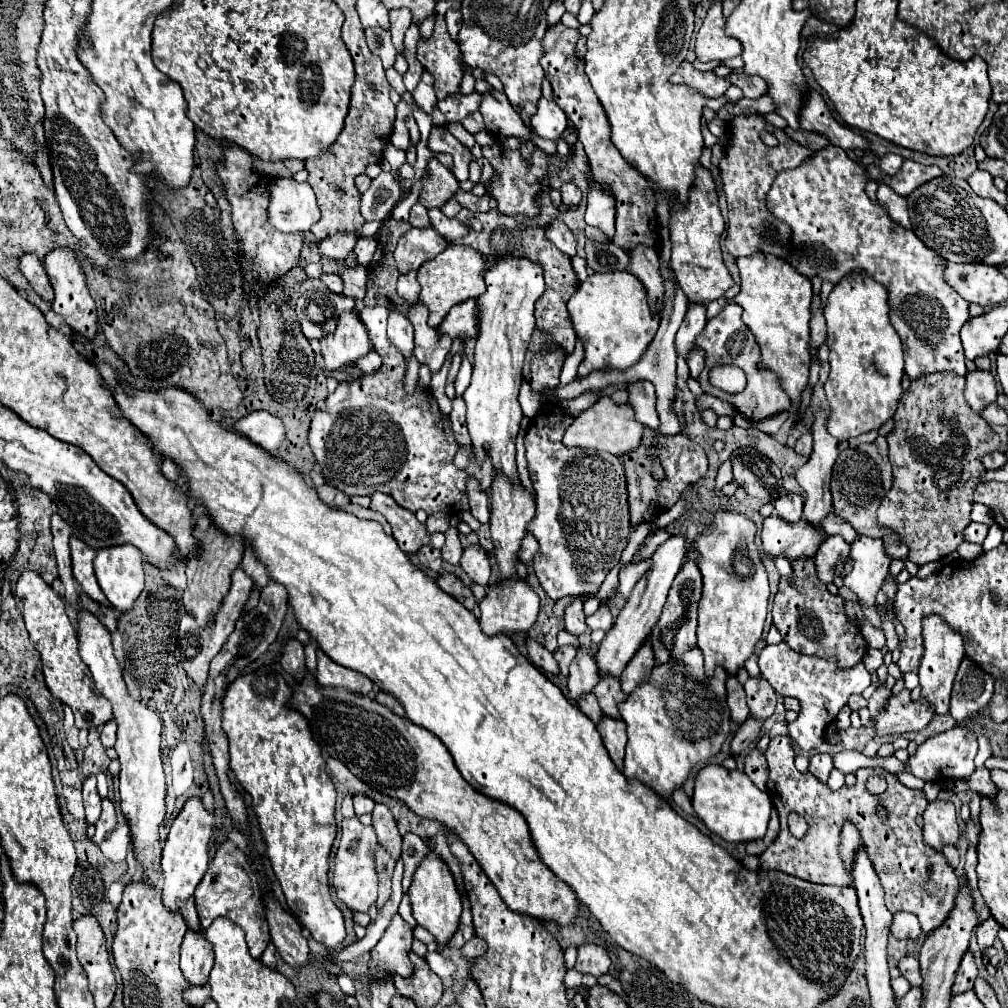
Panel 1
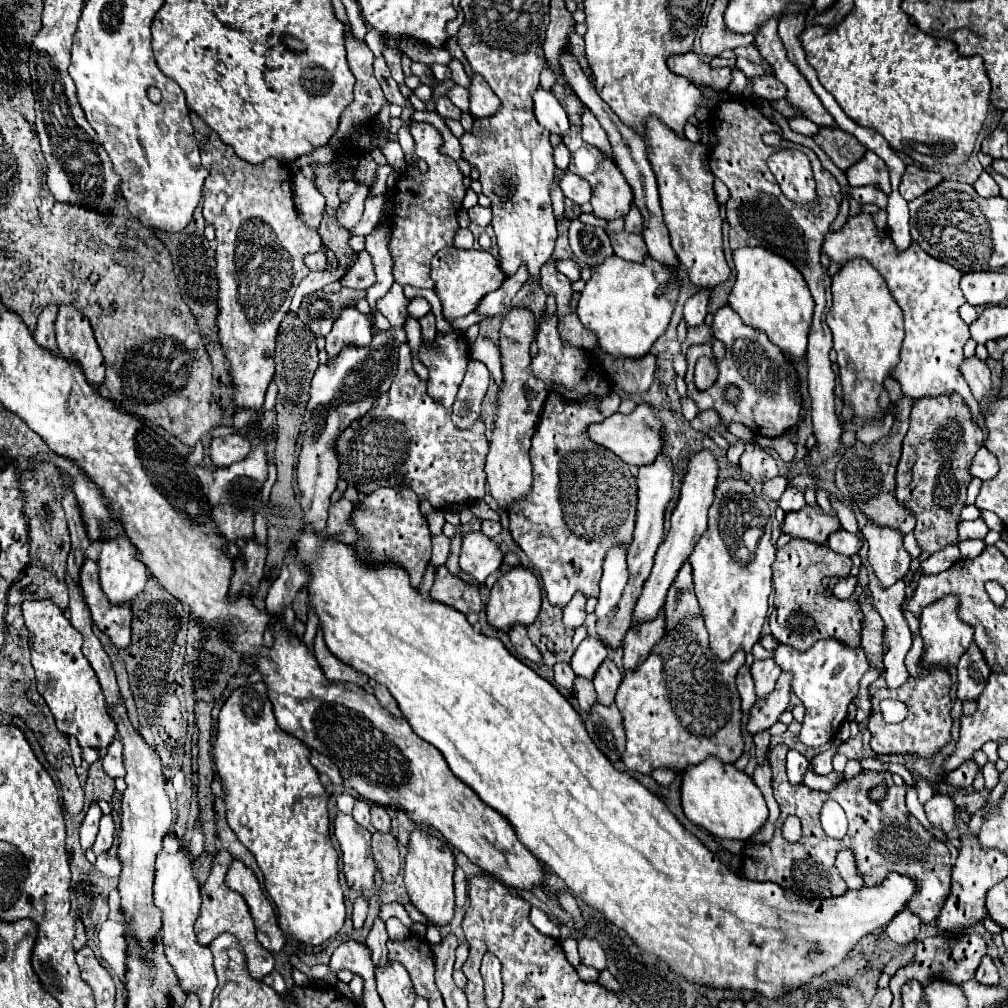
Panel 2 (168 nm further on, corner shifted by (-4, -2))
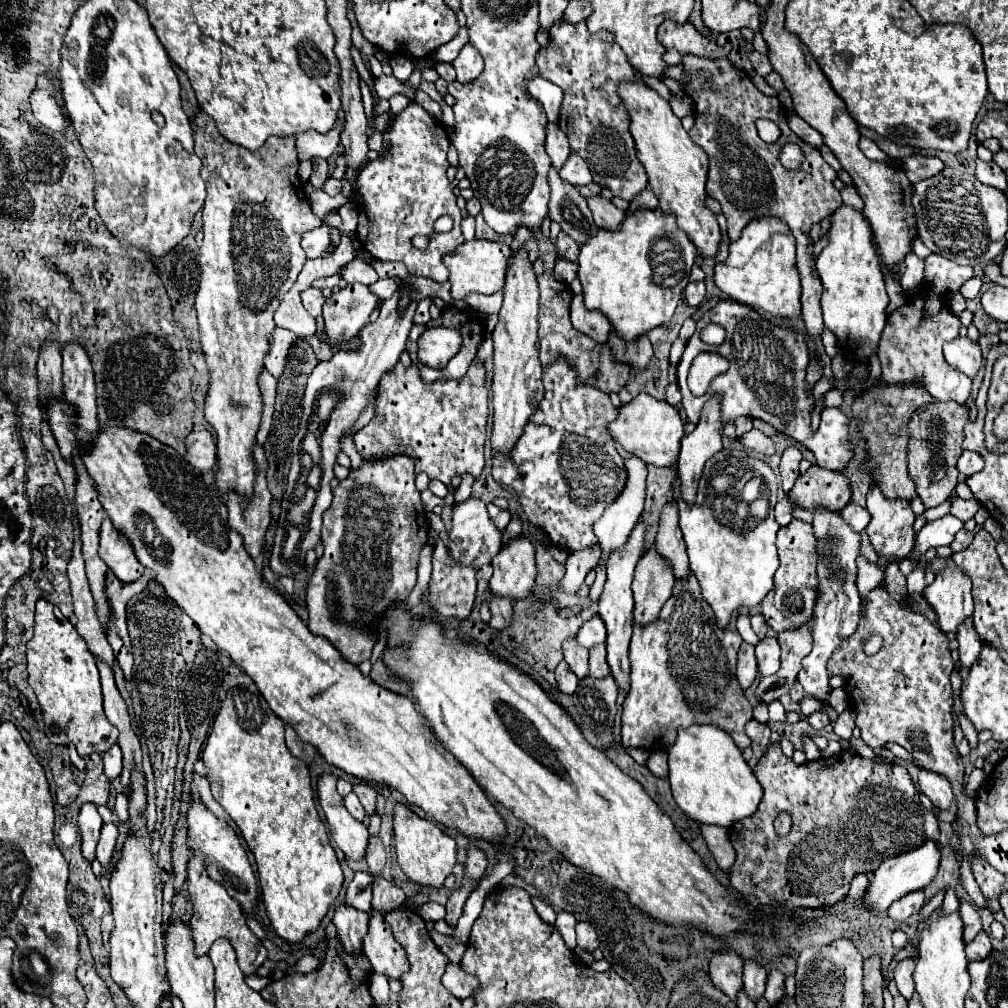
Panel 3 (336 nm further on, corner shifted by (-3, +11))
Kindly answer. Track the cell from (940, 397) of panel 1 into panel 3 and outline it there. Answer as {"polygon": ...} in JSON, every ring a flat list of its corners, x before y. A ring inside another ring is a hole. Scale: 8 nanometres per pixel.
{"polygon":[[933,400,919,410,913,412,909,420,909,446,907,446,907,462,909,462,909,478,917,486,917,494,923,500,925,508,935,508,943,504,949,494,955,490,959,482,957,460,963,452,963,428,971,422,971,408,967,404,959,404,953,400,939,402]]}

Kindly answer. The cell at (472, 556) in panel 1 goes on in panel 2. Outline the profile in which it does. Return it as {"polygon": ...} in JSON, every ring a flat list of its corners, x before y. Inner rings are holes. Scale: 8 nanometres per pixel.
{"polygon":[[466,531,462,535,460,569,472,575,478,583,484,583,488,575,498,571,502,559,504,553,500,547,482,531]]}

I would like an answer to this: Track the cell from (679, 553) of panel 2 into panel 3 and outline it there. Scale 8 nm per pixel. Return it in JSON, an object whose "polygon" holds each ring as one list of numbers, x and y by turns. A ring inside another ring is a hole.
{"polygon":[[715,398,703,408,701,420,695,430,681,440,677,482,679,496,687,504,693,504,697,498,697,484,701,480,705,462,721,450,721,428,723,424,719,416,719,400]]}

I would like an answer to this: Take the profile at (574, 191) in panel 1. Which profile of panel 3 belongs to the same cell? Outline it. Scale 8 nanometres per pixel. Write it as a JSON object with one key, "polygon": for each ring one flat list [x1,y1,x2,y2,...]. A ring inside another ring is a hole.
{"polygon":[[571,154,571,156,569,156,569,160,567,160,565,166,561,168,559,176,561,176,565,182,573,184,573,186,587,186,587,184,591,184,591,170,589,170,589,166,583,162,583,158,579,158,577,154]]}

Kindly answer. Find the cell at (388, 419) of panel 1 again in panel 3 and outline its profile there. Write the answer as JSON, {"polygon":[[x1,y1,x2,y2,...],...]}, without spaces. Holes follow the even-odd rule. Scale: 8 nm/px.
{"polygon":[[399,362,395,370,387,372,381,378,377,402,375,402,375,418,353,436,353,442,365,462,369,462,369,458,389,458,397,454,407,454,409,458,415,460,415,474,427,472,429,478,449,484,453,476,471,474,473,478,479,478,483,470,483,442,485,442,487,416,489,416,489,408,487,408,483,364,477,362,471,364,471,370,461,380,437,380,433,384,425,384,419,376,417,366,405,368]]}

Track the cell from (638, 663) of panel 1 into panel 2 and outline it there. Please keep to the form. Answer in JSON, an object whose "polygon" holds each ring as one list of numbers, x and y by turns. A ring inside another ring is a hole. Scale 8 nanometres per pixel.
{"polygon":[[660,609,660,615,650,623,632,627,624,637,624,669,630,671,642,663,650,655,652,647,664,637,664,631,664,609]]}

